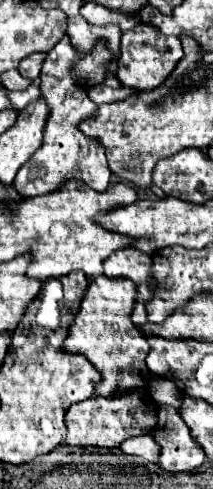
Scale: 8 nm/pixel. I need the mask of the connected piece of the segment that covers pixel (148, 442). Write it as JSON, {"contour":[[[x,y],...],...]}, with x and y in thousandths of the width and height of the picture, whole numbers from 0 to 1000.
{"contour":[[[638,892],[638,896],[601,896],[582,908],[563,908],[563,920],[592,928],[638,928],[685,937],[695,945],[732,945],[732,928],[751,924],[751,912],[732,912],[732,904],[714,904],[714,892]]]}

